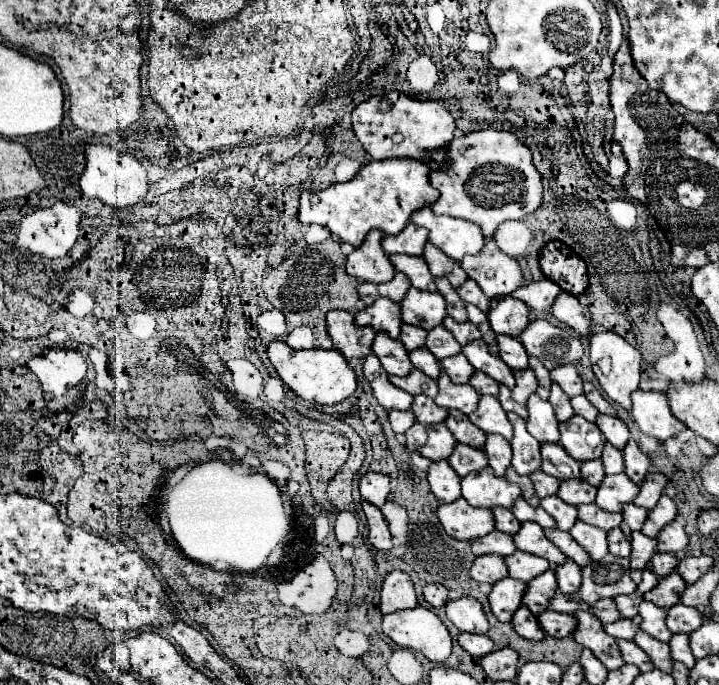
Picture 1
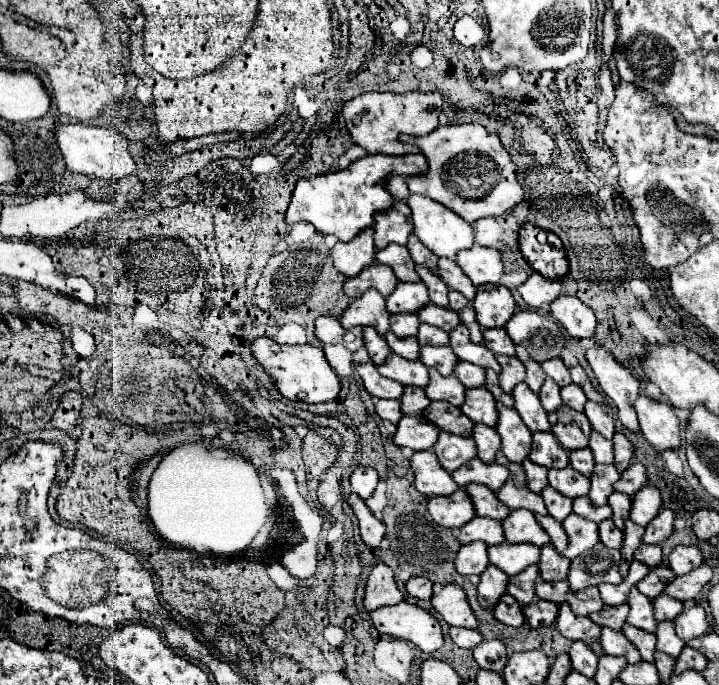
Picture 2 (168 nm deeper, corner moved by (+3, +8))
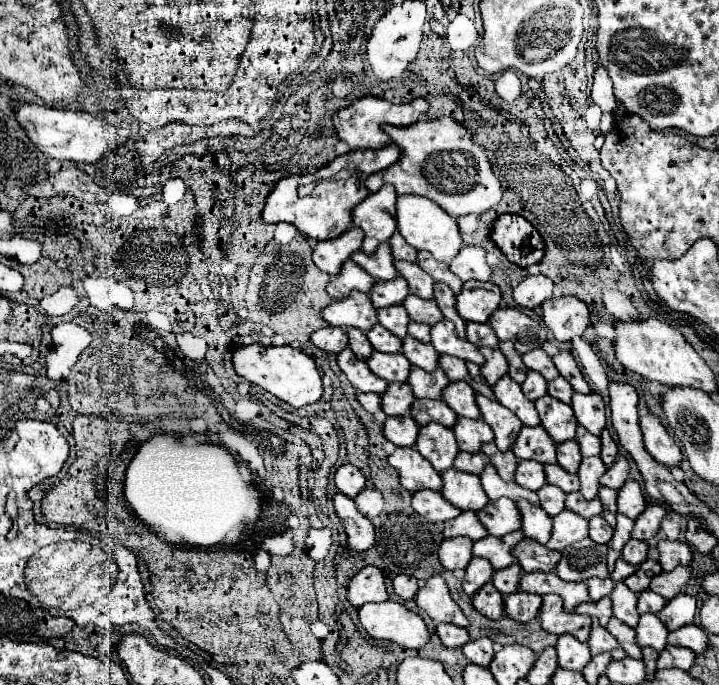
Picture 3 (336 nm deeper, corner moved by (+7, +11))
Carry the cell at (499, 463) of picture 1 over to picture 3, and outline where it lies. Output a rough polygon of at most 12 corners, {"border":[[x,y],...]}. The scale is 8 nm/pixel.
{"border":[[458,418],[452,430],[458,448],[478,452],[492,442],[484,420]]}

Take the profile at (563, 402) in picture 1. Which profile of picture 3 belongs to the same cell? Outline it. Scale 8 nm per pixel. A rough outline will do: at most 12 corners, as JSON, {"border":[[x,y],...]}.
{"border":[[528,370],[522,392],[528,400],[546,394],[546,380]]}

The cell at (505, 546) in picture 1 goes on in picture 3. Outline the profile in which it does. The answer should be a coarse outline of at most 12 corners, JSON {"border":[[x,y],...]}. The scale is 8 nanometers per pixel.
{"border":[[462,512],[444,524],[444,538],[480,540],[488,532],[476,512]]}

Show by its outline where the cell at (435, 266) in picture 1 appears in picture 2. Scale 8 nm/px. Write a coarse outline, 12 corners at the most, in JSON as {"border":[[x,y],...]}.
{"border":[[416,235],[408,239],[412,259],[438,273],[436,257]]}

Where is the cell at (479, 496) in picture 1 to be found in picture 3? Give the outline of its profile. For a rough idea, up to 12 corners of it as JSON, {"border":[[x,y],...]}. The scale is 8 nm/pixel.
{"border":[[458,452],[454,468],[480,474],[490,460],[484,452]]}

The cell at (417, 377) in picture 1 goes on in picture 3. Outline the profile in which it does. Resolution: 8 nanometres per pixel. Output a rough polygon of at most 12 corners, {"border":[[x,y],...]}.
{"border":[[372,352],[366,364],[386,382],[406,382],[406,356]]}

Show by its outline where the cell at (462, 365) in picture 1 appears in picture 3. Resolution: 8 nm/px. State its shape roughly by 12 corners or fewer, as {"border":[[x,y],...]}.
{"border":[[412,336],[400,350],[412,366],[426,372],[438,368],[438,352]]}

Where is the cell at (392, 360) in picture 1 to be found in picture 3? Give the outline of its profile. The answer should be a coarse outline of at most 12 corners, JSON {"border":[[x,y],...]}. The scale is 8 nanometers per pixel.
{"border":[[346,328],[348,346],[360,360],[374,352],[364,332]]}

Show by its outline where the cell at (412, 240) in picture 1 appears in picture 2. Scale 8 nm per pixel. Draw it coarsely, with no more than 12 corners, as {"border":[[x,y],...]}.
{"border":[[394,201],[376,215],[374,245],[406,245],[412,235],[410,207]]}

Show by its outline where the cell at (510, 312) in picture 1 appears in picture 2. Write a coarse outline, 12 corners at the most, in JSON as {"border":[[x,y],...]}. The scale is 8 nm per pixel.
{"border":[[480,285],[474,299],[482,329],[504,327],[516,301],[504,285]]}

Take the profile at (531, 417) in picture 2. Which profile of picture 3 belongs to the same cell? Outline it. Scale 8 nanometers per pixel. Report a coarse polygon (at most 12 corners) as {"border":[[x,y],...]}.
{"border":[[508,374],[492,386],[496,400],[512,410],[526,426],[540,418]]}

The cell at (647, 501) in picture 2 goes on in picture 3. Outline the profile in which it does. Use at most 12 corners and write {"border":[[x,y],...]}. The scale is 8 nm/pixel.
{"border":[[626,480],[618,490],[618,512],[636,518],[646,508],[642,488]]}

